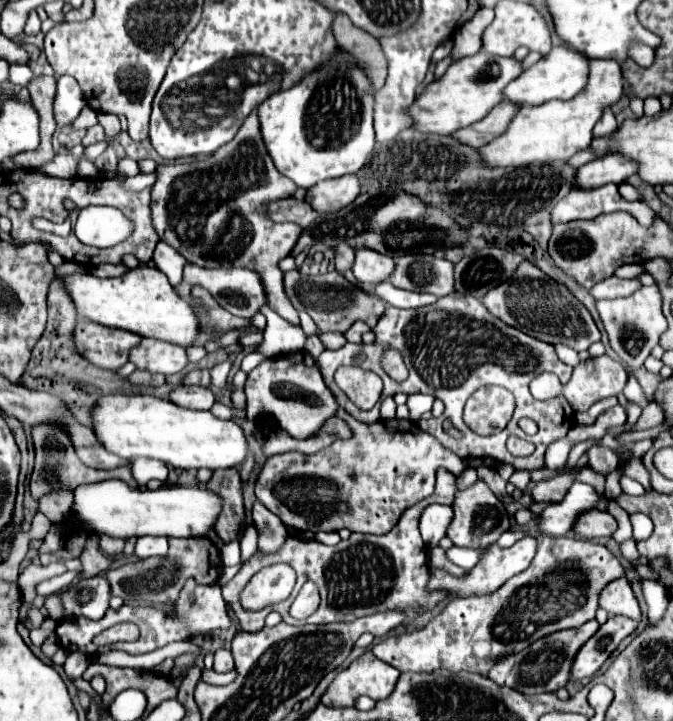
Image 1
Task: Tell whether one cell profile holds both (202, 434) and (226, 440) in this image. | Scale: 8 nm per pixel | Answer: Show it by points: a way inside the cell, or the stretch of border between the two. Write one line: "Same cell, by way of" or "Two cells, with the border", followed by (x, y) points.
Same cell, by way of (223, 445)

